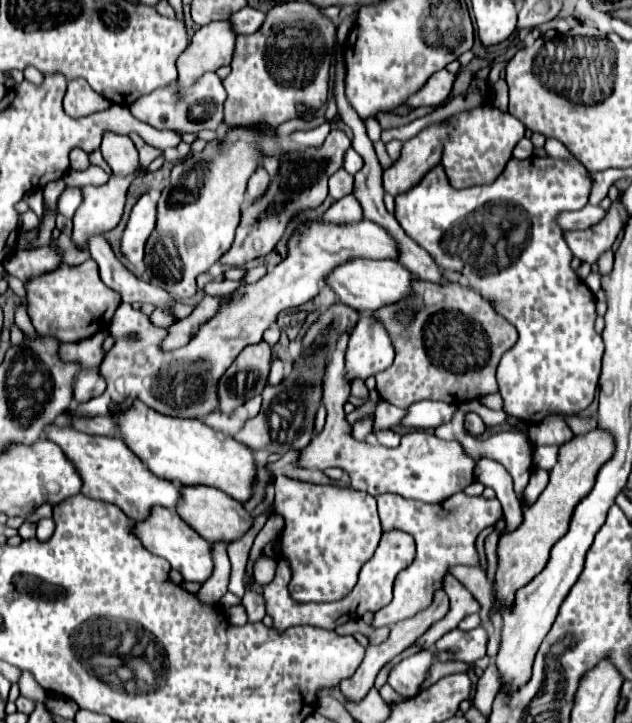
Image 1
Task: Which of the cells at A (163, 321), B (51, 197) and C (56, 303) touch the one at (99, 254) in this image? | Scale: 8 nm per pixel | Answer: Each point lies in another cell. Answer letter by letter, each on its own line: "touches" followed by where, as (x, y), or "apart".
A: touches (169, 309)
B: apart
C: touches (103, 280)

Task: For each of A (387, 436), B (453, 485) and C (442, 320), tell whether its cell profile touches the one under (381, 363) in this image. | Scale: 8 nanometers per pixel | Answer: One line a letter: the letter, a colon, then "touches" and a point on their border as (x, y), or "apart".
A: apart
B: touches (344, 361)
C: touches (391, 344)

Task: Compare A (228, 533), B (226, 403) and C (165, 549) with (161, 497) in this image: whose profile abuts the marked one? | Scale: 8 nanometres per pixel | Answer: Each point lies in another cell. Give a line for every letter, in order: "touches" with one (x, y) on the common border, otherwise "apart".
A: touches (180, 497)
B: apart
C: touches (152, 508)

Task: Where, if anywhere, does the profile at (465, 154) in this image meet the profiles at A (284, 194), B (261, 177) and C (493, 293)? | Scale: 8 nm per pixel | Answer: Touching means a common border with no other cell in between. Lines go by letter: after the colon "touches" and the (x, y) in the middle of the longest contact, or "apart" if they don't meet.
A: apart
B: apart
C: touches (472, 185)

